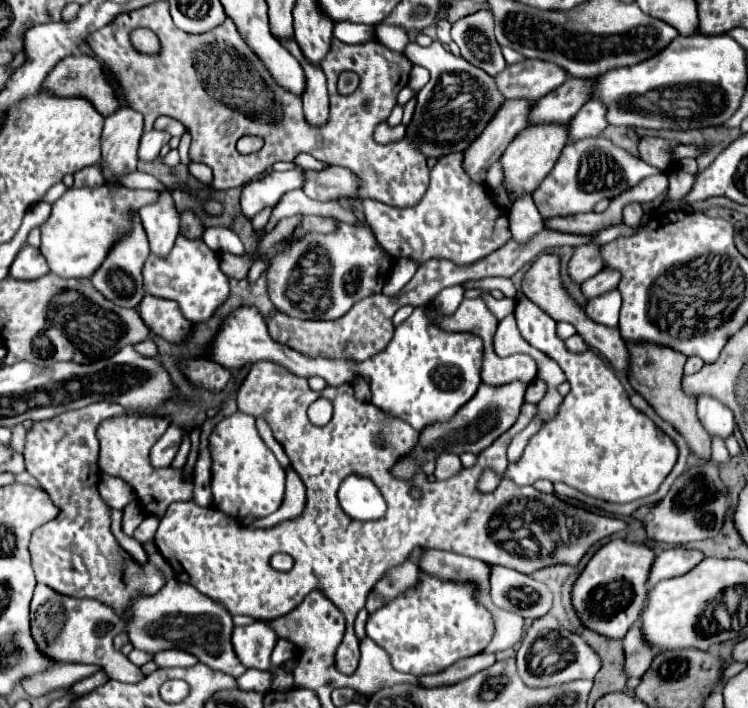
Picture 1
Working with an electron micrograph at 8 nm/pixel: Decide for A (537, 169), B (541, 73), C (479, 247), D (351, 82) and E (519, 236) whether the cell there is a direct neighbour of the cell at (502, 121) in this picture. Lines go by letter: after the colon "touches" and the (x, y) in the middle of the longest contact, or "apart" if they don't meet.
A: touches (512, 140)
B: touches (520, 98)
C: touches (467, 174)
D: apart
E: apart

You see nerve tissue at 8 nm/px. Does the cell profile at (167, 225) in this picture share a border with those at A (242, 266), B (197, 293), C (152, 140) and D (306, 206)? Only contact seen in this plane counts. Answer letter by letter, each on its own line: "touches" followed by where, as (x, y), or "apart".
A: apart
B: touches (169, 252)
C: apart
D: apart

